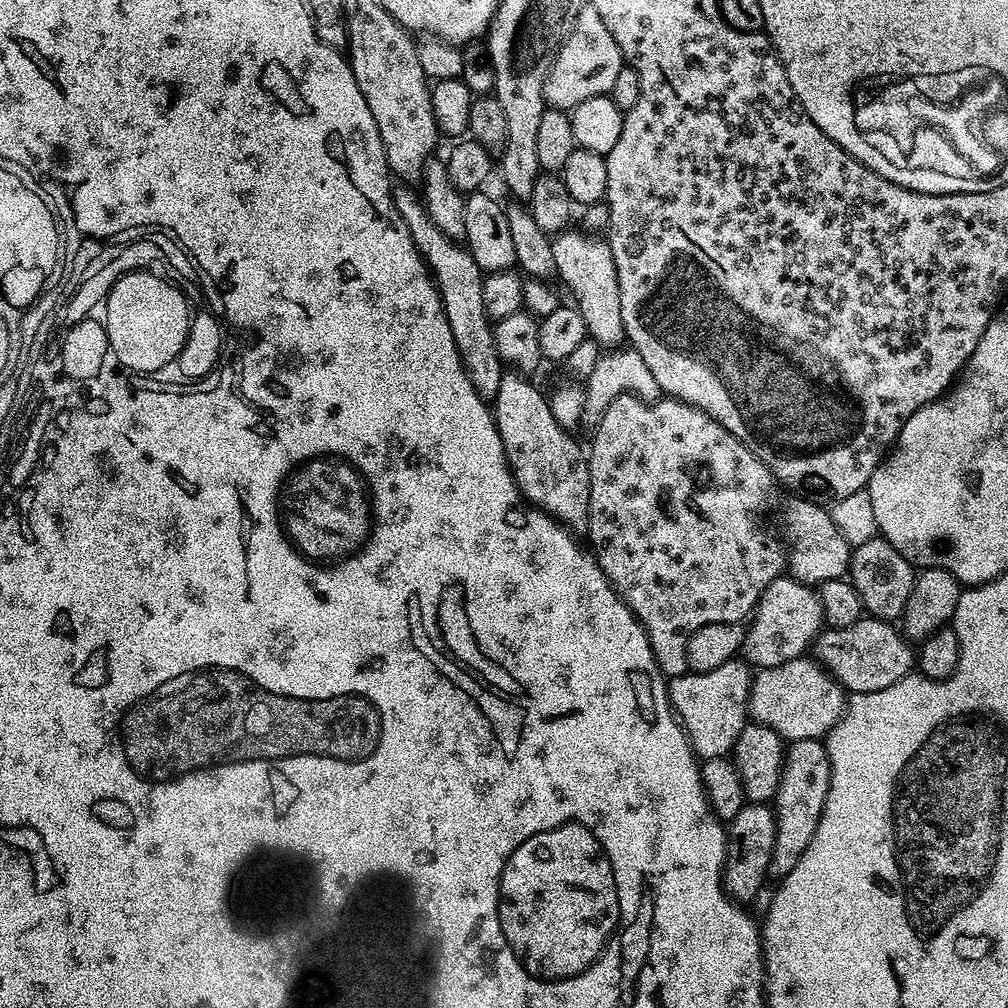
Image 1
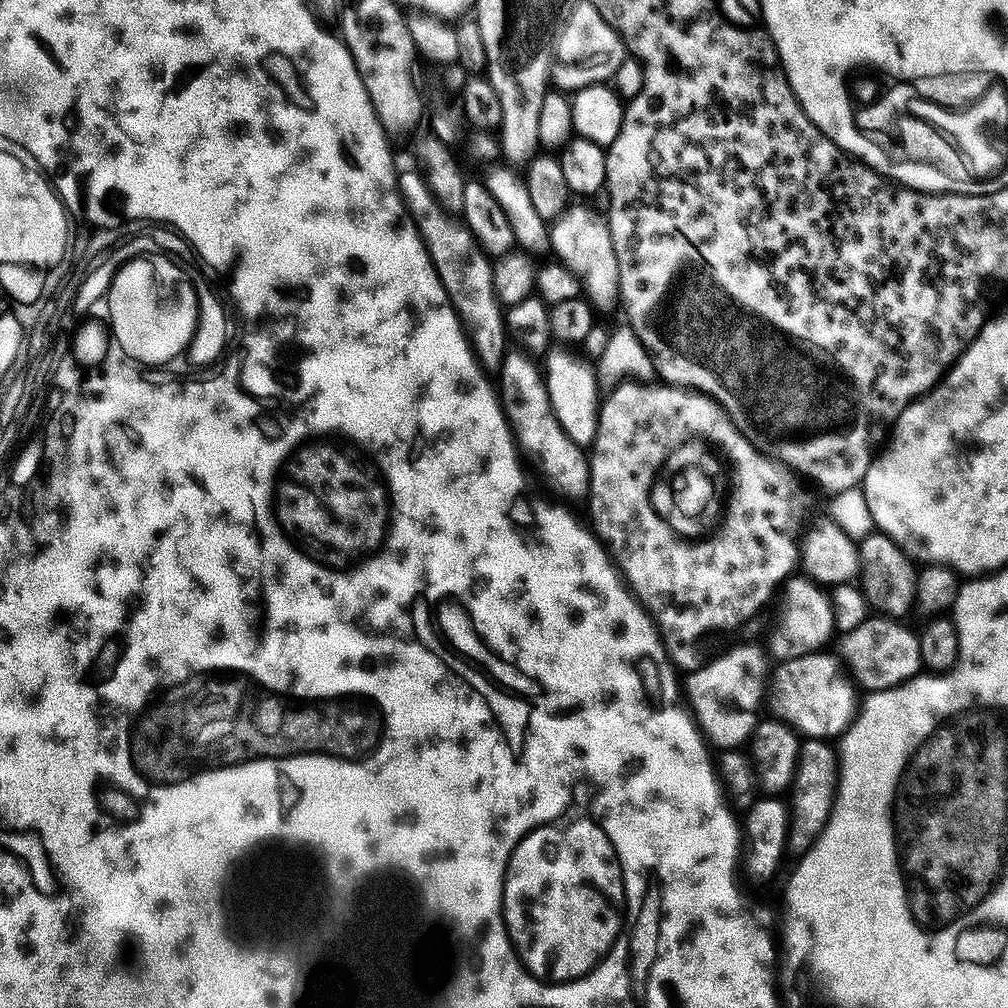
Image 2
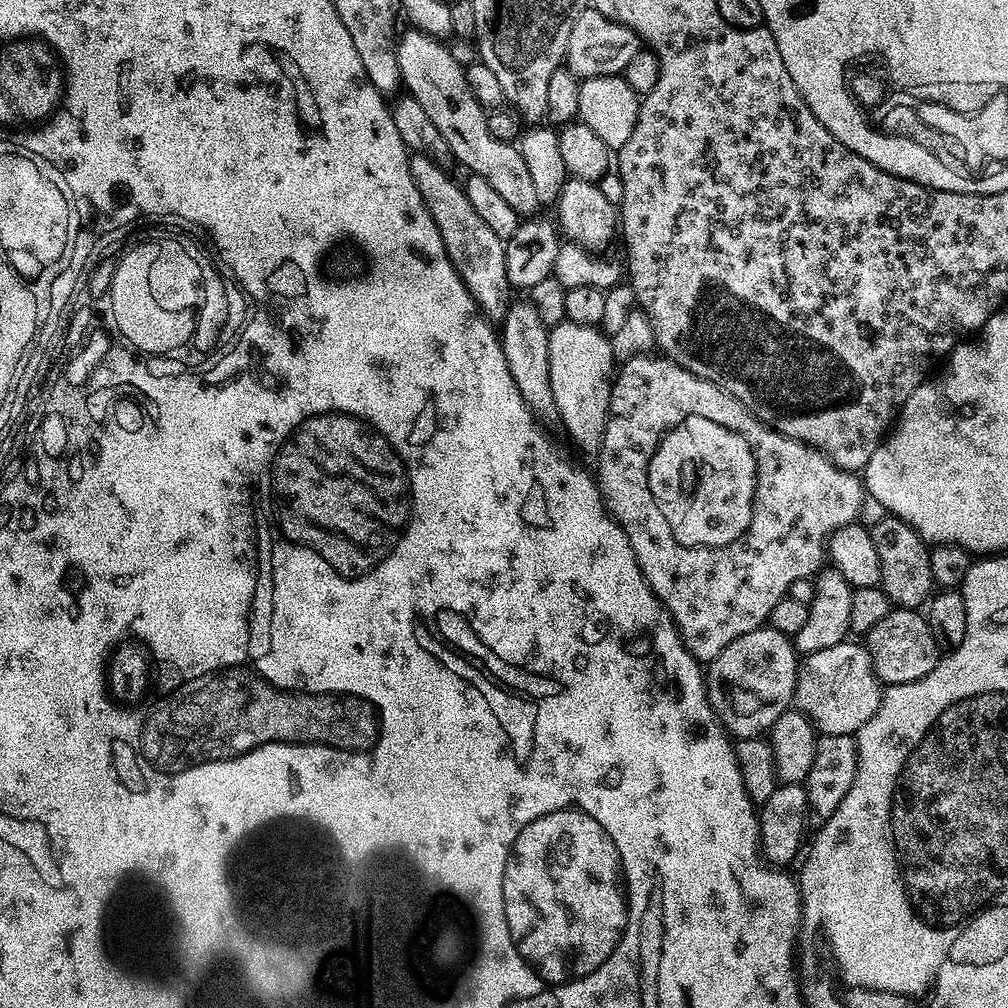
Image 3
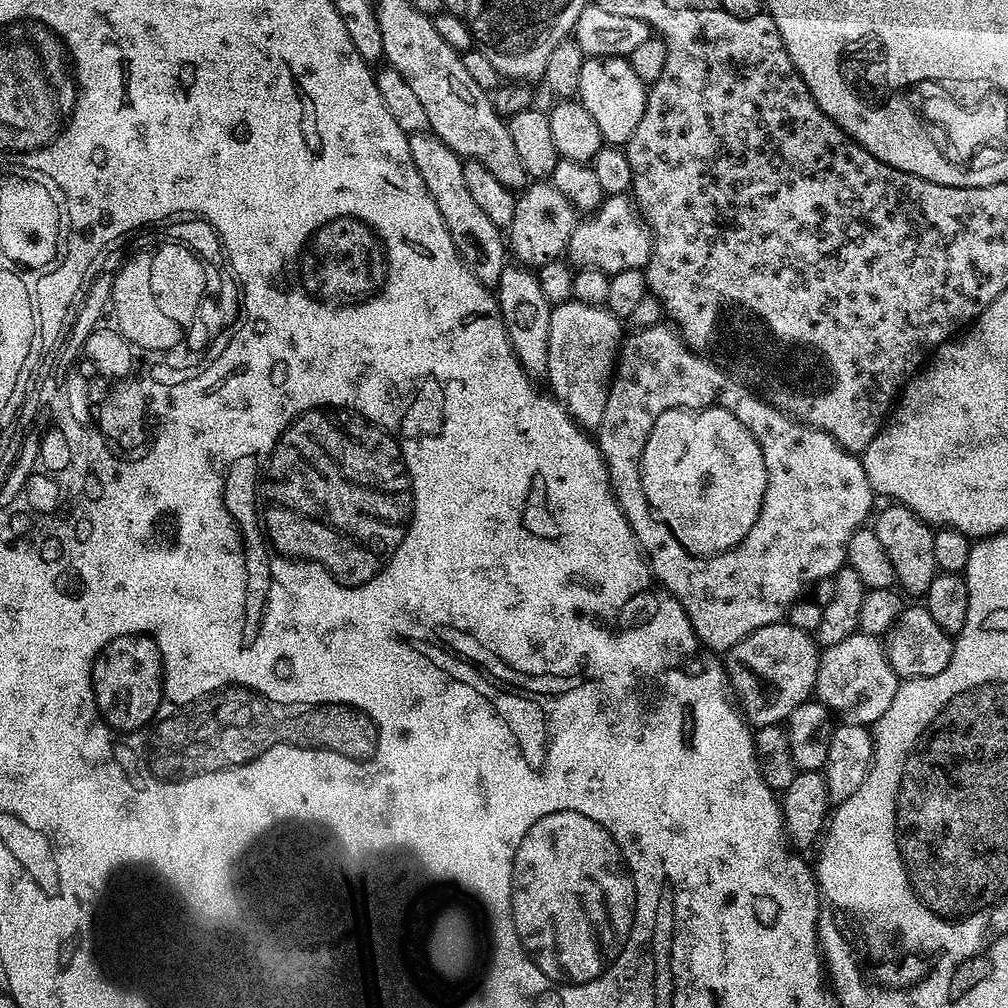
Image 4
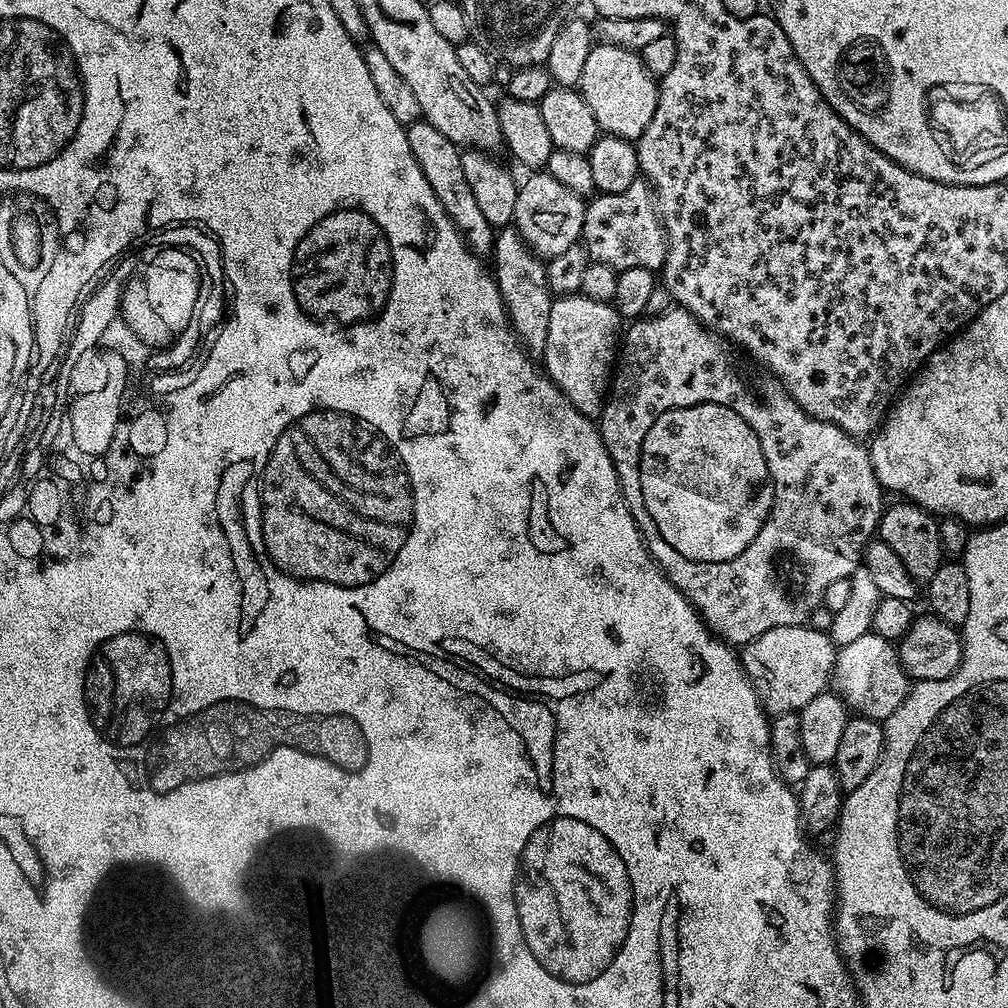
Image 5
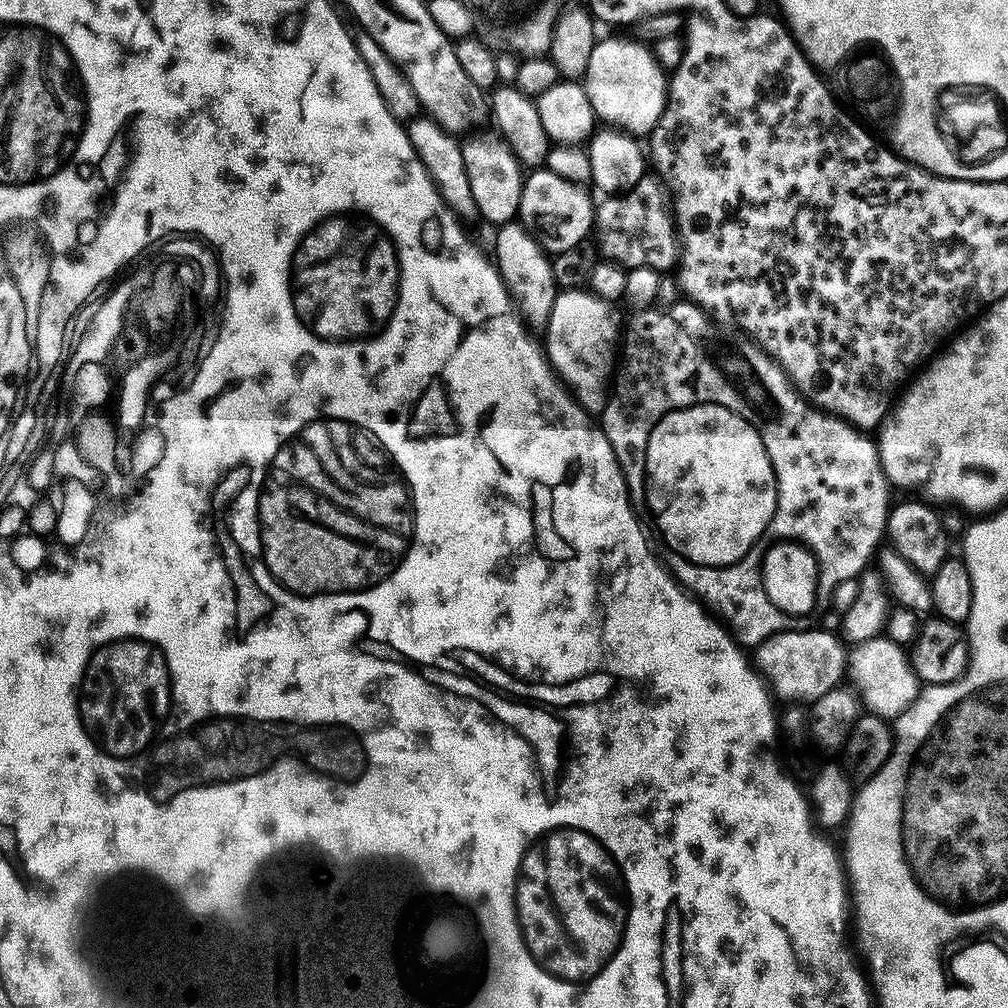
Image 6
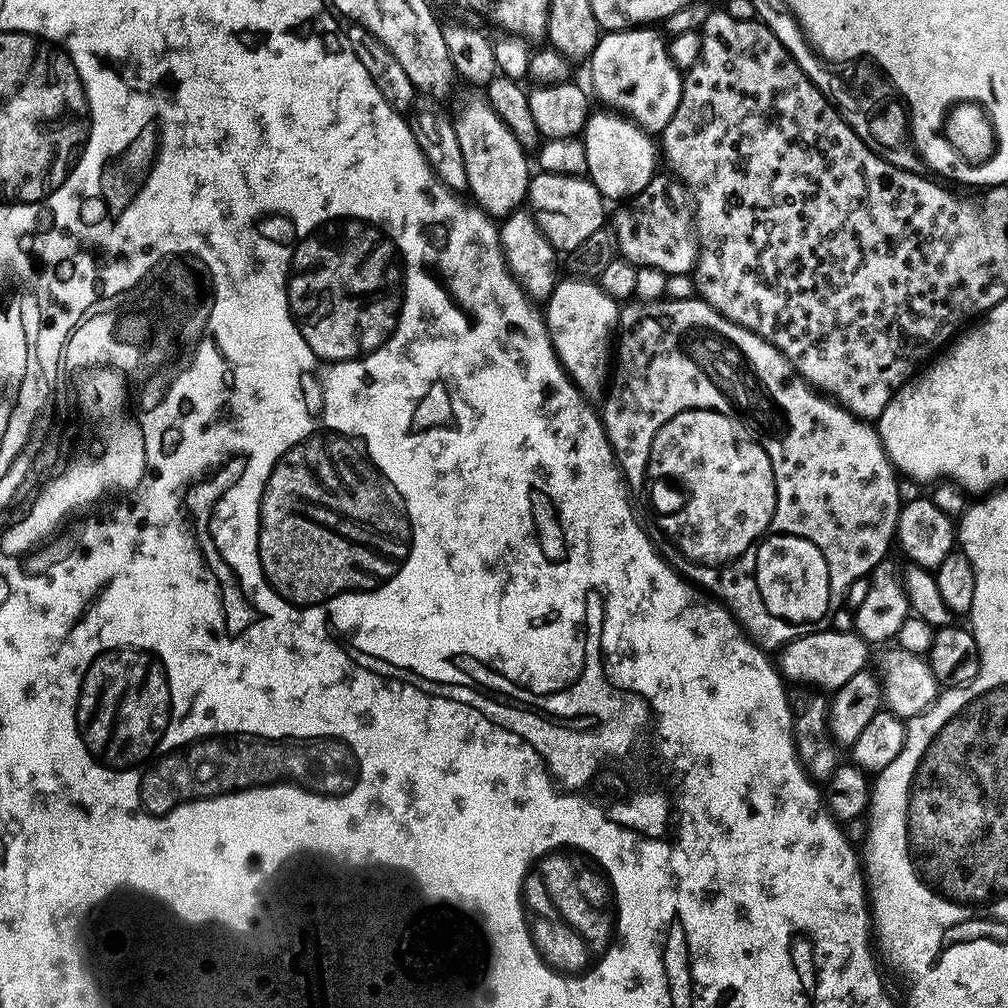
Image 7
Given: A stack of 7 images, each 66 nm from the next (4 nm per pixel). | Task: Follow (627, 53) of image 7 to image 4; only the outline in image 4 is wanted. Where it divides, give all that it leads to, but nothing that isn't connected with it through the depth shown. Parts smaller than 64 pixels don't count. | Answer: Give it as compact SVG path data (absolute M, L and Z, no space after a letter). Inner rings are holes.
M606 56L585 59L582 74L580 75L578 99L590 114L590 118L594 118L594 122L598 122L598 130L604 135L605 141L609 145L627 145L629 138L632 137L638 126L638 122L642 122L642 114L646 110L648 93L649 89L642 82L642 78L638 78L638 74L634 74L634 66L630 66L627 58L623 56Z

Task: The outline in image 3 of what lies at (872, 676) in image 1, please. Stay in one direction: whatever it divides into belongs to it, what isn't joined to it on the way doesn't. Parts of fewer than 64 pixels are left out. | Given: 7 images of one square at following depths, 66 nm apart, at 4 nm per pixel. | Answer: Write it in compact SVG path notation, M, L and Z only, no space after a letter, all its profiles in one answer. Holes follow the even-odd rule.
M897 607L889 612L882 622L878 622L878 626L874 626L866 633L866 640L872 670L881 685L914 682L936 669L939 659L936 650L938 640L931 624L919 611Z

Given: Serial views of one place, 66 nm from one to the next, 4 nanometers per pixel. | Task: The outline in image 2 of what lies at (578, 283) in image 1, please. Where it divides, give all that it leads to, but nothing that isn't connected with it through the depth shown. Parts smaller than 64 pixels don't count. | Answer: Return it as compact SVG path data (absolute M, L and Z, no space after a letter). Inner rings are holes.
M569 206L564 209L564 212L561 216L557 216L554 223L551 225L550 228L550 248L551 251L554 253L556 251L555 259L559 261L560 264L564 265L564 267L568 268L569 271L573 273L573 275L579 281L579 287L582 289L583 295L586 297L589 304L592 305L593 309L597 313L600 312L612 312L615 310L617 311L618 305L621 303L620 299L620 279L618 278L618 258L614 254L614 242L610 238L610 230L608 229L608 221L605 219L603 215L600 216L598 213L595 212L592 208L575 208L575 206Z

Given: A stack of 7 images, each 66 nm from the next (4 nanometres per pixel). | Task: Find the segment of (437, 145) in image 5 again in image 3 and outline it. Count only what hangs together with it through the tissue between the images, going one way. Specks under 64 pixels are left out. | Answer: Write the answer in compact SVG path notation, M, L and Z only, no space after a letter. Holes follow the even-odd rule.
M413 155L408 162L408 168L412 172L412 181L416 183L416 188L420 192L420 197L424 201L424 207L432 215L432 221L440 234L440 242L444 246L444 252L448 256L448 261L452 265L453 271L459 276L464 288L485 313L492 312L500 304L500 295L506 289L504 257L506 246L480 218L474 214L474 208L470 206L470 198L466 198L463 187L459 183L455 184L446 173L440 169L441 165L430 156Z

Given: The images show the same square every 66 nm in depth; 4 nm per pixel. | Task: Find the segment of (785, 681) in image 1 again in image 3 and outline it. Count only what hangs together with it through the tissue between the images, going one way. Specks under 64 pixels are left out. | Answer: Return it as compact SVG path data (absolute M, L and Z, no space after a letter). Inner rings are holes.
M841 642L826 650L818 650L803 657L794 680L794 704L812 721L815 731L825 736L852 736L880 708L882 685L872 670L868 649L861 643Z

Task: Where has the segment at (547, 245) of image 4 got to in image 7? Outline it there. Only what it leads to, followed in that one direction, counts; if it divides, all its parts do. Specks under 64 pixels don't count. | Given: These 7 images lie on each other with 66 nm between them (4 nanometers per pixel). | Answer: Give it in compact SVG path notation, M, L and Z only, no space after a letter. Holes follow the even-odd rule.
M543 170L537 173L537 176L535 173L529 179L526 197L534 211L536 221L555 249L561 253L574 250L576 252L590 234L605 227L605 196L584 176L569 176L563 172Z

